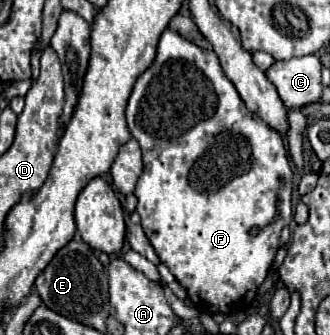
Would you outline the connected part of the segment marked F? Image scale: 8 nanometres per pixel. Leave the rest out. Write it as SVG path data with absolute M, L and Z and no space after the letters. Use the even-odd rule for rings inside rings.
M165 29L161 33L155 61L151 63L151 67L145 73L139 75L139 79L133 87L133 93L131 93L129 103L127 103L127 125L129 125L131 135L141 145L143 163L145 163L143 175L139 177L137 187L135 187L135 195L139 199L137 213L141 215L143 231L145 231L147 239L151 241L155 253L159 255L161 263L165 263L169 267L169 271L175 275L175 279L187 289L187 295L195 303L199 313L207 313L207 315L227 313L227 315L231 315L231 313L237 313L237 311L245 311L251 305L251 301L255 299L255 293L257 293L259 285L263 283L263 279L267 277L267 271L269 271L269 267L275 259L275 253L279 249L279 233L281 233L283 225L291 223L291 219L293 219L293 209L291 209L293 171L289 167L289 159L287 159L287 151L283 147L281 135L275 129L271 129L257 113L253 113L245 107L243 99L239 97L235 85L223 73L219 59L213 51L197 47L195 43L183 39L177 31L171 31L171 29ZM219 107L229 107L229 117ZM217 111L219 111L219 119L211 119ZM253 229L257 229L255 235L251 233Z

